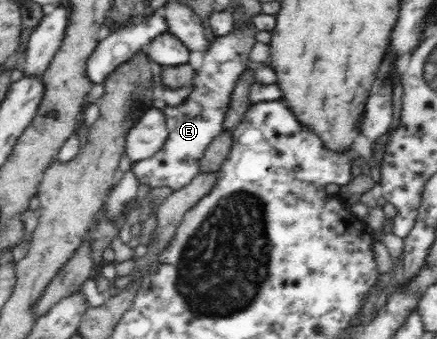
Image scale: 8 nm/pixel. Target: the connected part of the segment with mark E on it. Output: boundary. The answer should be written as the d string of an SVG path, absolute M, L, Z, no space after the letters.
M252 18L234 27L234 32L217 37L209 50L205 52L201 68L195 71L191 94L178 106L165 107L162 112L166 117L168 136L165 144L151 158L133 163L131 172L138 181L139 187L150 189L169 187L173 191L185 188L191 180L200 174L200 160L209 143L223 132L223 121L231 106L232 90L242 78L249 64L249 54L256 44L256 30Z

